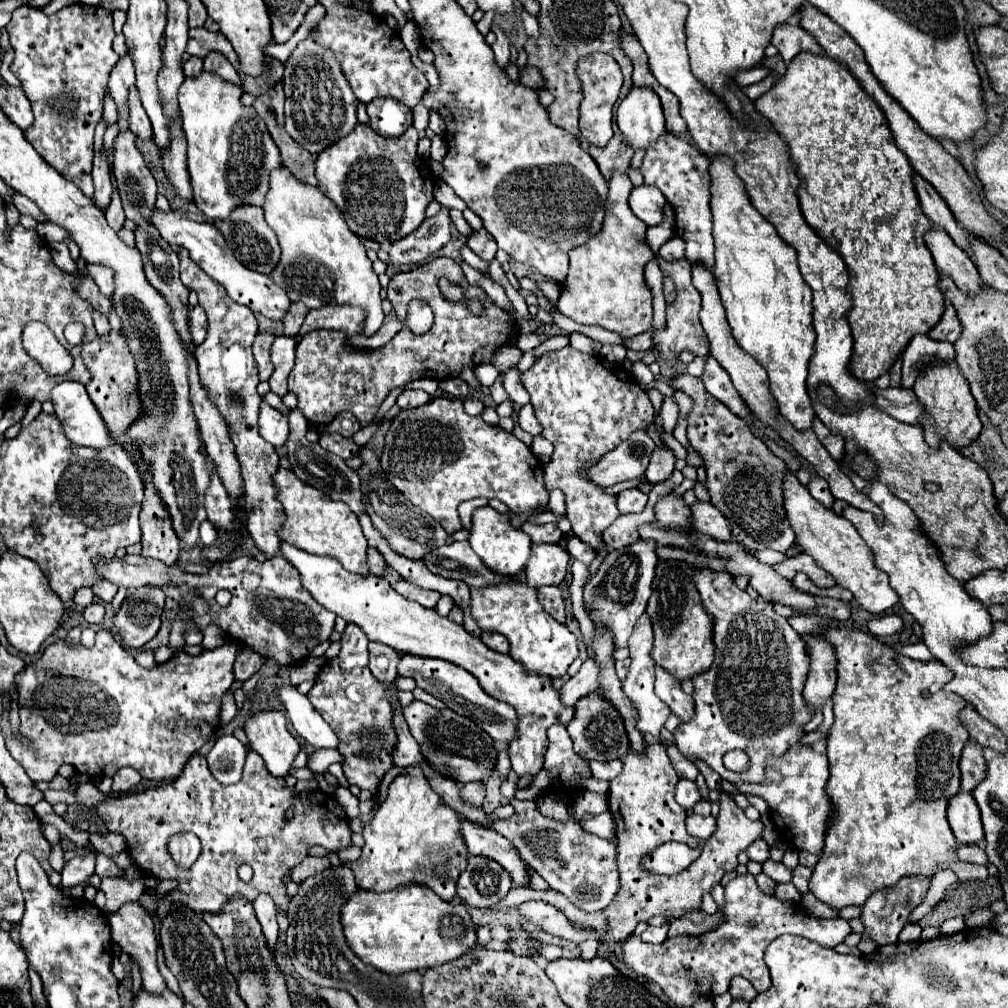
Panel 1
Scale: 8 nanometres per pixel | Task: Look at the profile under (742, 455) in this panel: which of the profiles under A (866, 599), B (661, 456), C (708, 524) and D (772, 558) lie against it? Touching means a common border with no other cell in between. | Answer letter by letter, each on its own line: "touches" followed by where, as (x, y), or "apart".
A: touches (784, 508)
B: apart
C: touches (724, 517)
D: touches (770, 549)

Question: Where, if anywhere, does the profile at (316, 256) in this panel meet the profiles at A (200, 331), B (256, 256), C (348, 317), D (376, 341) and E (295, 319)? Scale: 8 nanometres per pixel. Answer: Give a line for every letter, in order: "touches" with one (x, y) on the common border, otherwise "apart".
A: apart
B: touches (276, 237)
C: touches (346, 305)
D: touches (376, 330)
E: touches (303, 302)

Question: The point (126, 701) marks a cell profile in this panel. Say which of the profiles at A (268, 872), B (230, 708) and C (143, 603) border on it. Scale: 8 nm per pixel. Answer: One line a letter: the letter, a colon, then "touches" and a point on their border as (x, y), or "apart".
A: touches (181, 771)
B: touches (221, 707)
C: touches (121, 642)

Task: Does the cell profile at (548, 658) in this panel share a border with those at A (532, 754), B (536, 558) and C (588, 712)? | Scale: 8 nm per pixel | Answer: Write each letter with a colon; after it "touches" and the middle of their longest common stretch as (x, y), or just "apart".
A: touches (526, 669)
B: touches (528, 584)
C: apart

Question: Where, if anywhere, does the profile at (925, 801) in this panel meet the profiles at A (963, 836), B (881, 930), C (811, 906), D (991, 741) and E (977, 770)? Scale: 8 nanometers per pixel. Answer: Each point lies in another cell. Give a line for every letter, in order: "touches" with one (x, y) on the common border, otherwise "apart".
A: touches (948, 821)
B: touches (896, 883)
C: touches (822, 901)
D: touches (962, 723)
E: touches (959, 767)

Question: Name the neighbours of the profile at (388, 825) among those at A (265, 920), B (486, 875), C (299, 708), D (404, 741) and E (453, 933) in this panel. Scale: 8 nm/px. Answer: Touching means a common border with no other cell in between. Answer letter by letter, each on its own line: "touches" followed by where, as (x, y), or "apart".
A: apart
B: touches (460, 874)
C: apart
D: touches (414, 764)
E: touches (408, 884)

